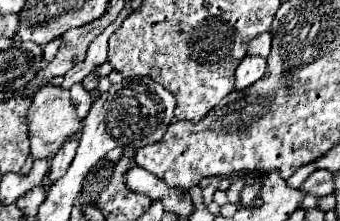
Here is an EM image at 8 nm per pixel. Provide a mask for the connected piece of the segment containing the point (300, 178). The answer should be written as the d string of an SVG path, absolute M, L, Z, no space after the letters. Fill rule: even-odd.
M308 163L306 167L300 167L292 177L286 179L286 185L292 187L292 189L298 189L298 187L306 181L306 177L308 177L312 171L314 171L314 163Z

